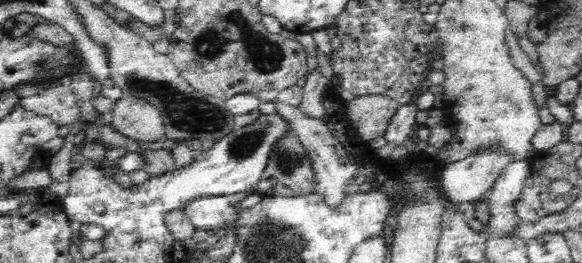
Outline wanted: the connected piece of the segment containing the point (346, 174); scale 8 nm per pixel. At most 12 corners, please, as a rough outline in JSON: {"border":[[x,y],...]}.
{"border":[[273,100],[310,157],[315,192],[336,208],[355,175],[325,122]]}

